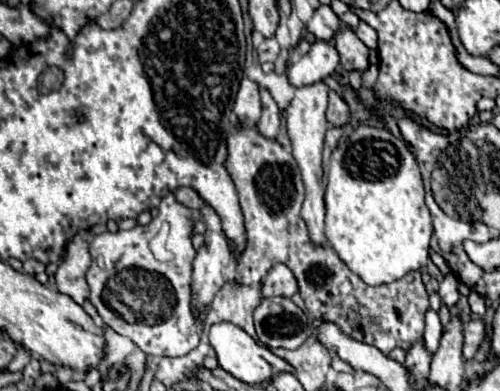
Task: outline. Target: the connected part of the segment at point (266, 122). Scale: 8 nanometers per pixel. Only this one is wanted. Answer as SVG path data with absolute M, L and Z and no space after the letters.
M260 88L260 96L262 96L262 118L258 122L258 130L266 138L276 138L280 128L280 108L266 88Z

